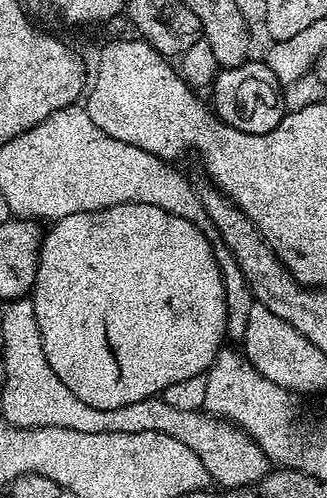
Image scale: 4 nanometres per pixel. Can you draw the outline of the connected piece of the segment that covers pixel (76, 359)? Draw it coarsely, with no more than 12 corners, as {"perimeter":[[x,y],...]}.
{"perimeter":[[123,203],[43,236],[40,347],[122,409],[207,372],[228,295],[201,228]]}

